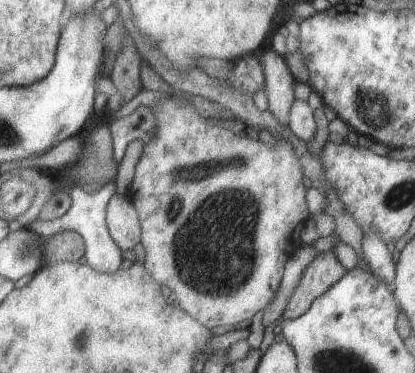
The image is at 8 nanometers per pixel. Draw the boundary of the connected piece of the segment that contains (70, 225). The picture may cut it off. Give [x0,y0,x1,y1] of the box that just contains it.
[27,176,123,274]

